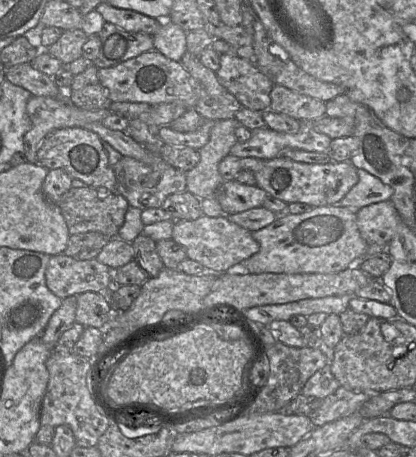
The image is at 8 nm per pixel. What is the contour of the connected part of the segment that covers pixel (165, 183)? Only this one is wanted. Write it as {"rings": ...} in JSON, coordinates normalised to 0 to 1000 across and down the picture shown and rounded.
{"rings":[[[298,341],[272,368],[281,422],[303,433],[313,451],[339,460],[387,455],[406,427],[450,416],[445,379],[411,363],[387,344],[380,357],[353,361],[322,346]]]}

